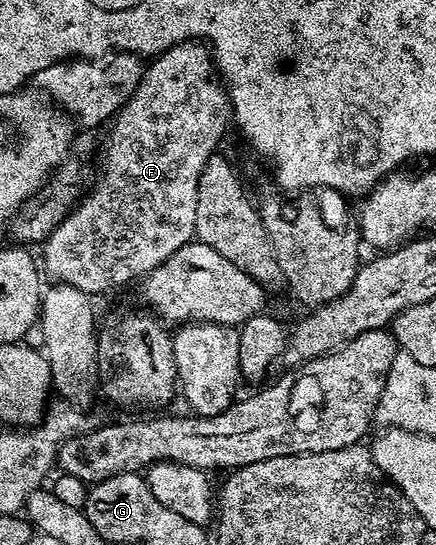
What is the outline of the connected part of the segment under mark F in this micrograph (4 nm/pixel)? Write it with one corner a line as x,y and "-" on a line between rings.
184,41
179,45
173,45
165,53
159,53
152,58
151,64
146,68
137,90
127,99
127,103
117,112
111,124
108,126
109,134
103,137
103,151
105,147
105,174
97,181
97,186
93,190
86,192
63,219
61,223
43,242
43,250
39,253
39,261
43,266
43,273
46,278
50,277
50,282
58,285
70,285
79,291
90,295
105,293
108,289
117,289
120,285
125,285
128,281
136,282
138,279
151,272
155,267
159,267
179,247
188,245
195,237
195,199
199,199
199,175
203,175
203,167
207,159
218,152
217,144
221,141
221,136
225,133
225,128
231,125
231,106
229,95
225,91
224,84
219,80
213,64
212,52
204,44
195,41

